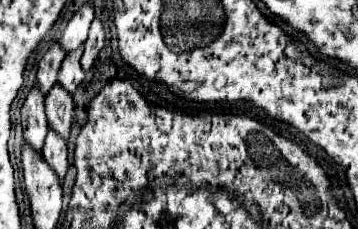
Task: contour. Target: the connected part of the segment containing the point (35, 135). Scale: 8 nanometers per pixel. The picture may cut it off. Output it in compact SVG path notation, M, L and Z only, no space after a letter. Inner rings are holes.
M37 86L29 92L23 108L21 108L21 122L23 122L23 138L27 144L33 144L37 152L43 152L45 136L47 136L47 118L45 118L45 98L37 90Z

